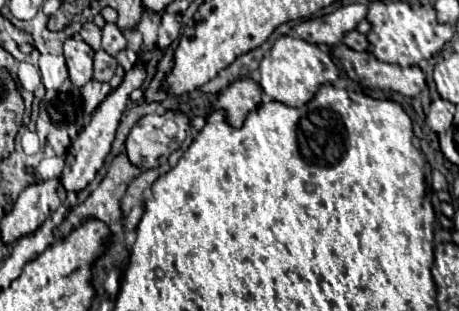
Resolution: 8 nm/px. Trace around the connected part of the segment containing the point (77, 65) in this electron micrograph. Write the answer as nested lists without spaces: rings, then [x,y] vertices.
[[[78,35],[64,41],[64,57],[70,71],[70,81],[76,87],[84,87],[92,79],[94,51]]]

